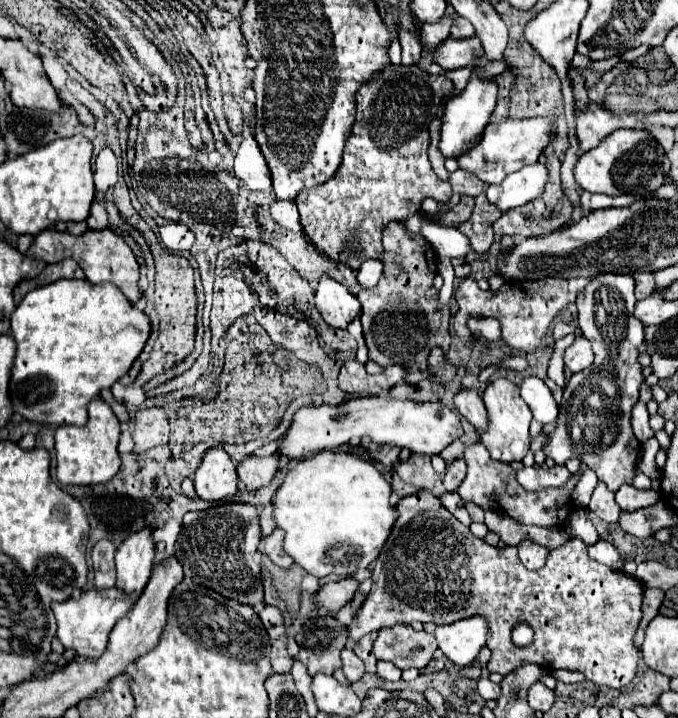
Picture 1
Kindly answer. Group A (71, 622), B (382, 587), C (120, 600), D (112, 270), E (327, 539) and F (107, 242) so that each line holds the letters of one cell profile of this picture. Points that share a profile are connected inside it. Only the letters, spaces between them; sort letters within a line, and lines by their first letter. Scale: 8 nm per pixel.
A C
B
D F
E

